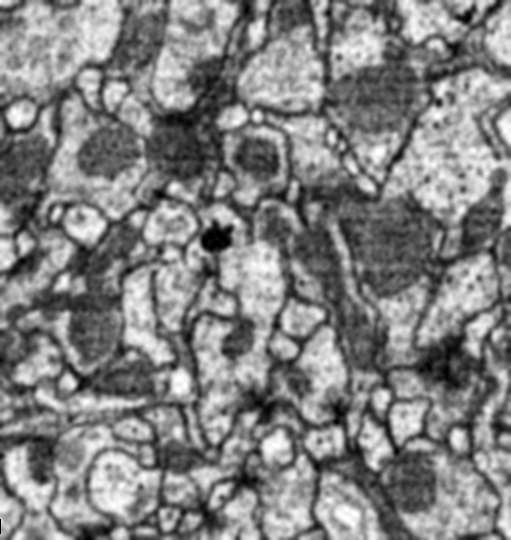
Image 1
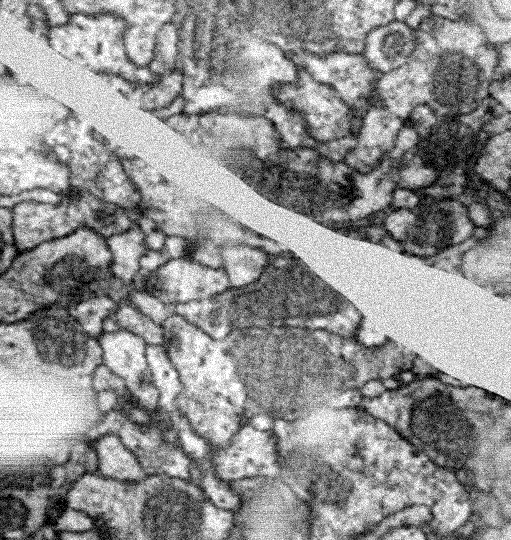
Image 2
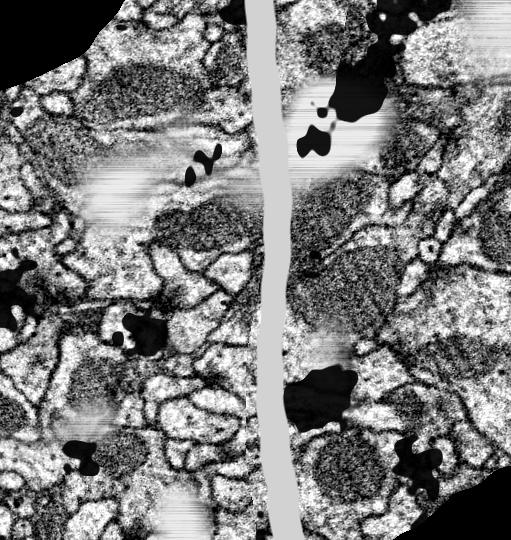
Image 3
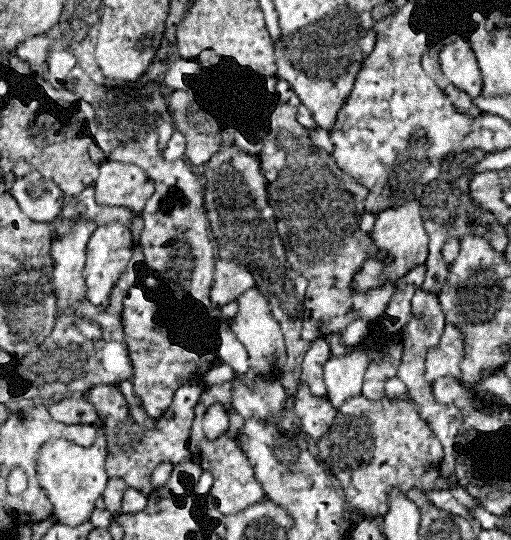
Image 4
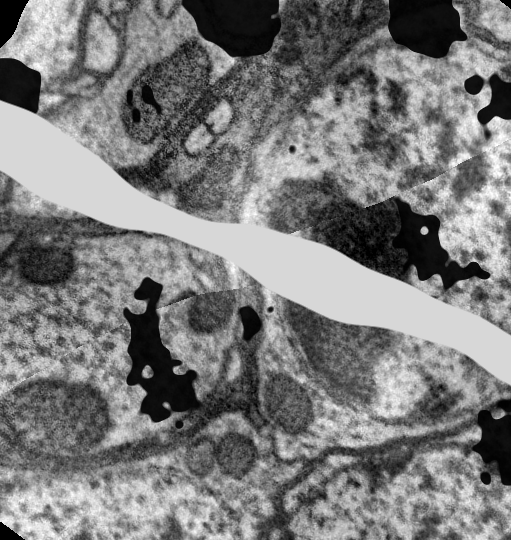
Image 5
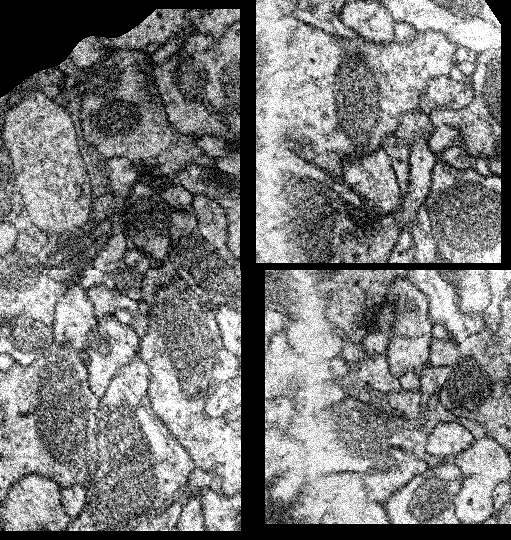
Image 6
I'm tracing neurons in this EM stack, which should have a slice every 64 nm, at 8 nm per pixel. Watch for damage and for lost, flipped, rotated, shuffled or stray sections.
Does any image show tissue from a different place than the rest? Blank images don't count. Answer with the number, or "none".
5

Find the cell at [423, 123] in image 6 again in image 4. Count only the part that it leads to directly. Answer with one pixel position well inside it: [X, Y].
[447, 212]

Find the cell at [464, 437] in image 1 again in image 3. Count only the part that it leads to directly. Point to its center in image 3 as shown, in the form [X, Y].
[198, 455]

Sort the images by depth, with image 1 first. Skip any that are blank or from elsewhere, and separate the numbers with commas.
1, 4, 2, 3, 6

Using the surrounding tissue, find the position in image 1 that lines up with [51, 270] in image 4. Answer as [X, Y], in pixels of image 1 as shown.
[123, 286]

